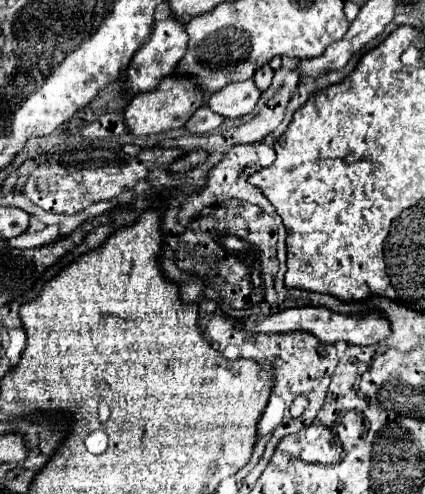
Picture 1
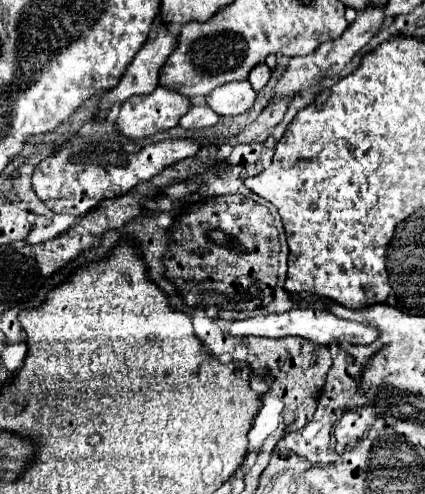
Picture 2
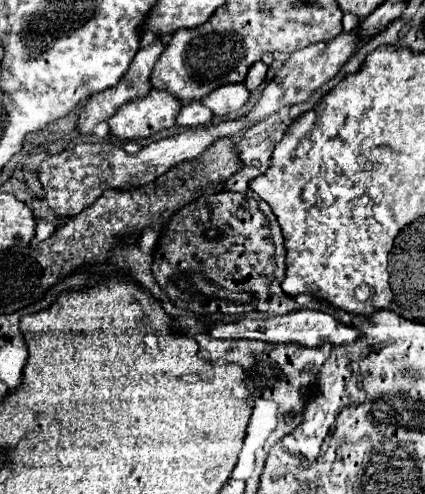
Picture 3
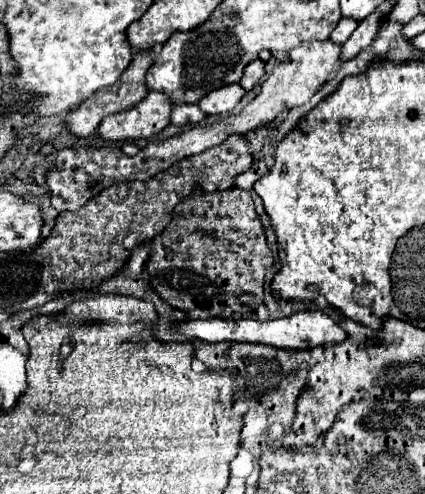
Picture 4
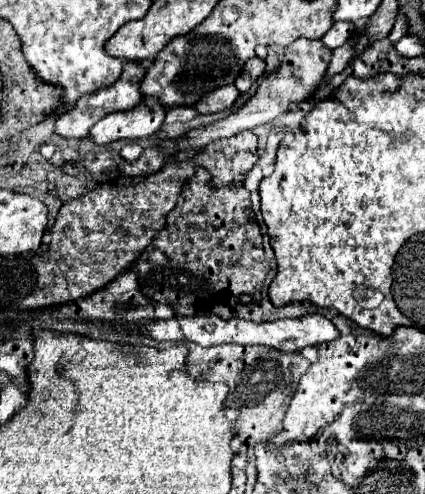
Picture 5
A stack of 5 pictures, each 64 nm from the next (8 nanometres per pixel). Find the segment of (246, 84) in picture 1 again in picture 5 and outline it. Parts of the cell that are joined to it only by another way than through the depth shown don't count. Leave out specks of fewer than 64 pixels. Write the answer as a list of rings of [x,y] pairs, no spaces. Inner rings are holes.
[[[226,84],[224,88],[216,88],[216,92],[210,92],[208,96],[202,96],[196,102],[196,110],[200,114],[216,114],[216,112],[224,112],[228,108],[234,106],[236,98],[240,96],[240,92],[236,90],[234,84]]]

